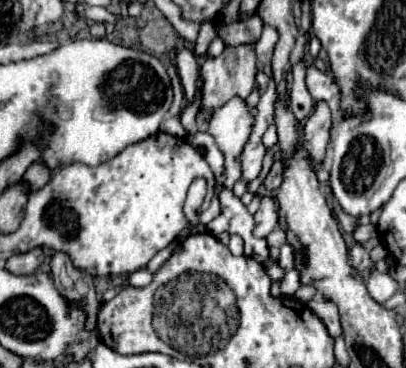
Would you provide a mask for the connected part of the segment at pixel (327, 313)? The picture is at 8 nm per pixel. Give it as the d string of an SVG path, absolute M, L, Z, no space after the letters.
M321 297L309 301L307 305L309 305L309 309L311 309L317 317L321 317L321 321L325 323L329 335L331 335L333 339L337 339L337 337L341 335L341 325L339 325L337 307L335 307L331 301L325 301L325 299L321 299Z

